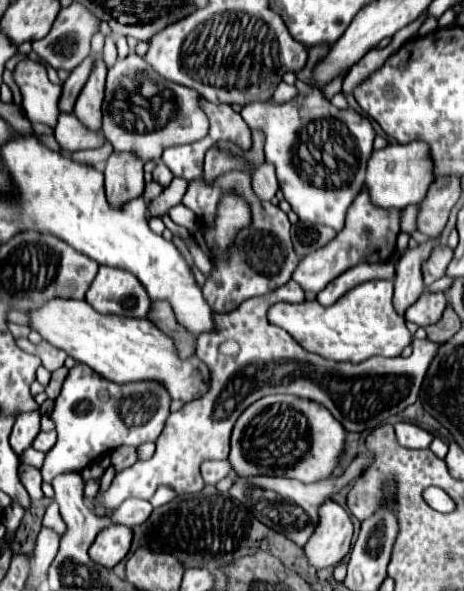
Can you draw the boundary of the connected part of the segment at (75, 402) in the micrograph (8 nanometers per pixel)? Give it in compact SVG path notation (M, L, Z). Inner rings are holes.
M77 363L61 389L61 395L55 399L55 409L53 409L53 421L57 425L57 443L55 447L47 453L45 463L41 467L43 481L51 483L55 475L67 473L67 471L81 471L89 463L93 463L99 455L111 453L113 449L121 445L143 445L147 441L157 441L161 435L165 421L169 417L169 405L171 405L171 395L169 391L159 383L159 381L133 381L133 383L123 383L117 385L113 381L107 381L93 369L89 369L83 363Z

